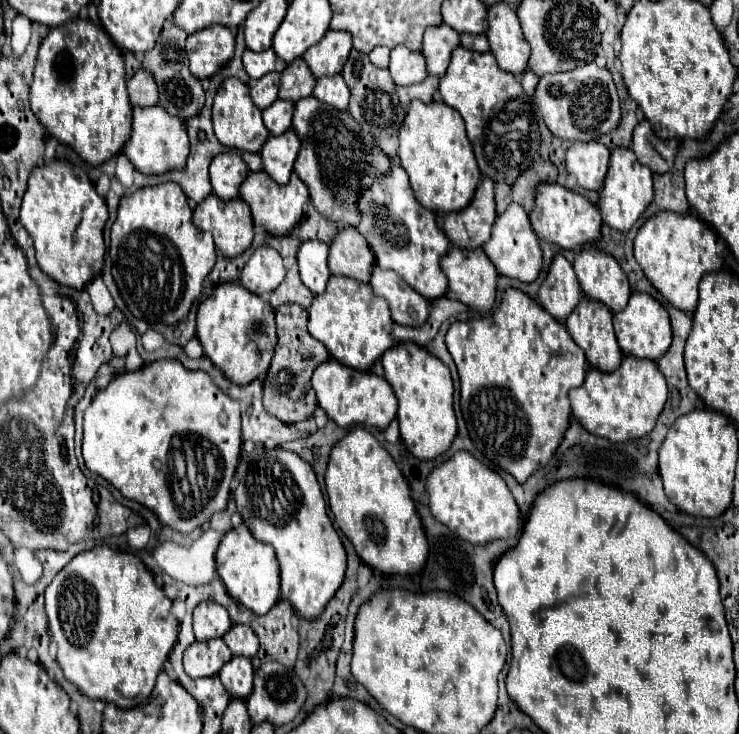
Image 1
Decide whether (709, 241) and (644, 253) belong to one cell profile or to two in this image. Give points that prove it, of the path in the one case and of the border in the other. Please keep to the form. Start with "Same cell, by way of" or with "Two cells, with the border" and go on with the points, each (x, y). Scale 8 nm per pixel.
Same cell, by way of (695, 245), (695, 254), (660, 245), (650, 253)

